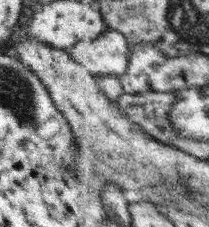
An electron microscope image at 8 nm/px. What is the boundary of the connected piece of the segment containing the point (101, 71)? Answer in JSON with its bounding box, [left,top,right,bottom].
[67,30,132,77]

